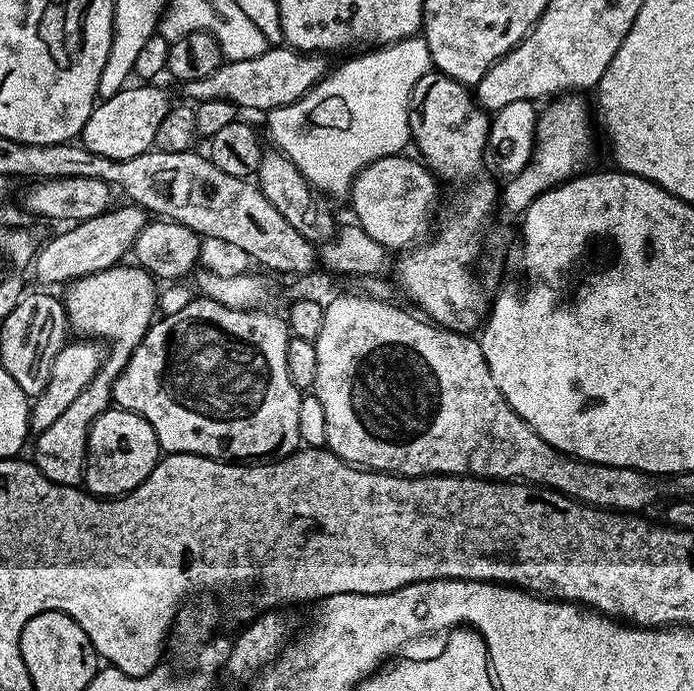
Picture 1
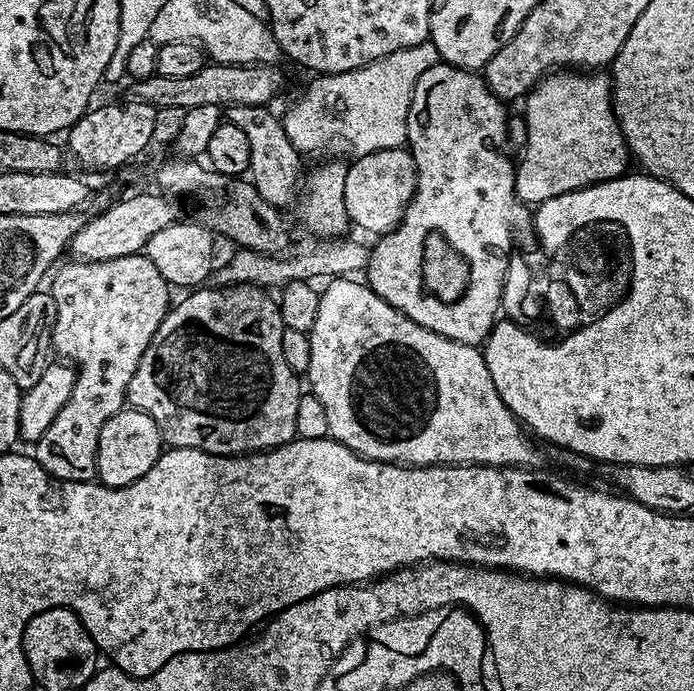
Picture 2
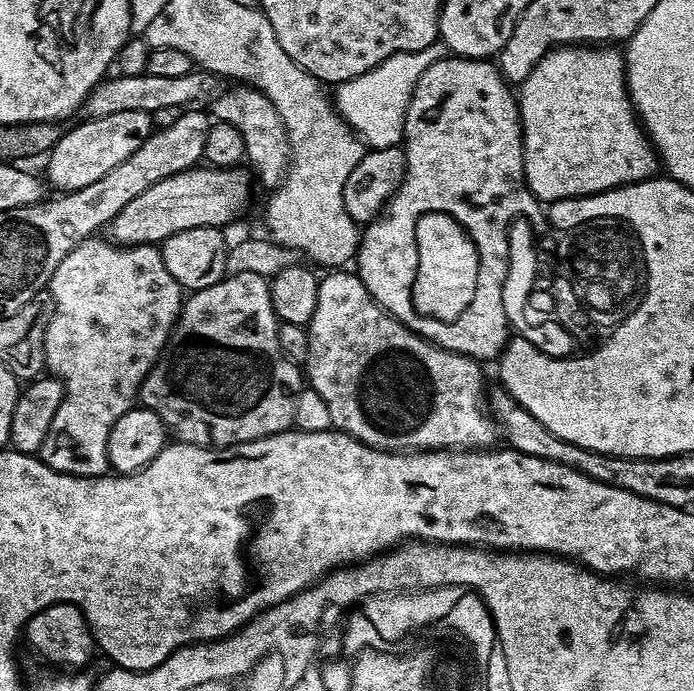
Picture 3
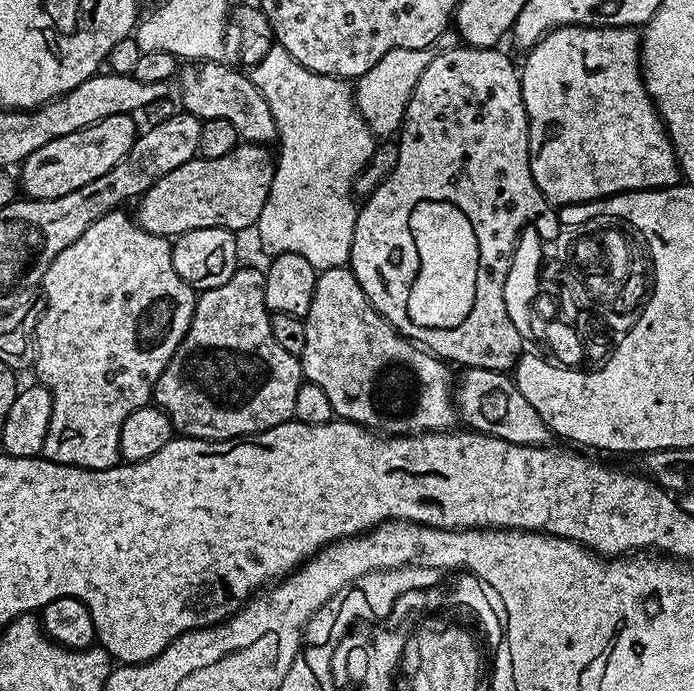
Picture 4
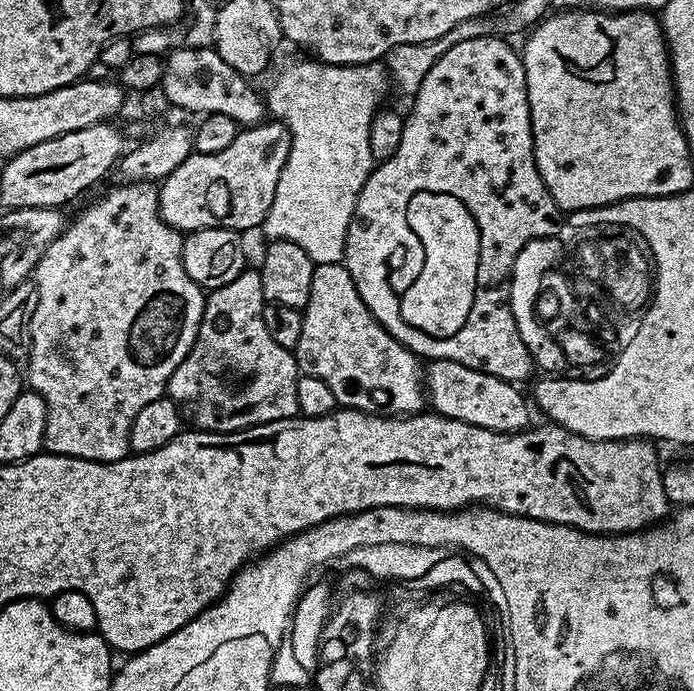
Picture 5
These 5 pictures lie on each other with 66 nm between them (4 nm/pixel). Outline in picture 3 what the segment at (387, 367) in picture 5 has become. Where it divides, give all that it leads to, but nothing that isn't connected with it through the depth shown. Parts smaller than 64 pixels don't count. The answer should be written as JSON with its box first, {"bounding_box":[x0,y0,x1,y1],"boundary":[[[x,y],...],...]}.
{"bounding_box":[306,270,498,452],"boundary":[[[332,270],[327,273],[328,277],[323,277],[320,280],[320,285],[318,286],[318,306],[314,306],[314,318],[306,326],[308,329],[308,337],[310,338],[310,354],[308,355],[308,362],[306,365],[306,380],[307,383],[314,390],[318,390],[318,394],[322,394],[322,399],[326,401],[326,406],[330,410],[330,418],[332,419],[332,428],[342,431],[348,436],[352,436],[356,440],[361,440],[366,446],[371,448],[381,448],[383,452],[418,452],[421,450],[487,450],[497,443],[498,440],[498,429],[496,426],[496,421],[492,419],[489,409],[486,407],[486,388],[484,392],[484,372],[477,361],[471,360],[468,356],[463,356],[457,352],[451,352],[445,348],[438,347],[437,344],[431,344],[429,340],[424,340],[417,334],[417,332],[411,332],[411,330],[406,327],[402,322],[398,322],[392,317],[389,312],[384,311],[380,307],[380,304],[375,300],[370,294],[370,290],[366,290],[366,286],[360,280],[359,275],[355,271],[348,272],[352,270]]]}

